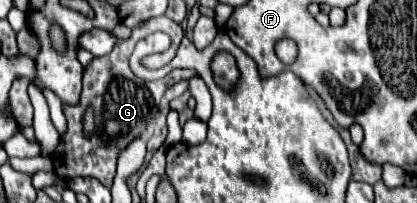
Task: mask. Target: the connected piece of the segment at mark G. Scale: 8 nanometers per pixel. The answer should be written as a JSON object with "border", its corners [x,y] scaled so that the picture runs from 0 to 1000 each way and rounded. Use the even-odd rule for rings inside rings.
{"border":[[[400,79],[362,89],[362,99],[338,108],[329,138],[319,138],[319,167],[309,197],[285,207],[257,276],[228,286],[213,305],[213,325],[199,335],[194,512],[151,522],[151,552],[161,581],[161,650],[146,670],[146,700],[122,768],[132,857],[141,877],[175,887],[185,867],[223,867],[242,906],[266,916],[285,739],[295,739],[324,670],[333,670],[348,640],[348,621],[367,591],[367,562],[372,562],[372,542],[381,542],[376,522],[381,522],[396,443],[415,404],[453,394],[458,374],[468,374],[468,345],[415,345],[386,394],[348,404],[309,345],[309,276],[329,217],[329,197],[338,197],[367,158],[396,158],[396,167],[410,167],[410,187],[439,187],[439,148],[424,108],[405,99]],[[209,522],[223,522],[228,611],[233,611],[233,640],[213,690],[199,680],[199,621],[194,621],[194,571]]]}

